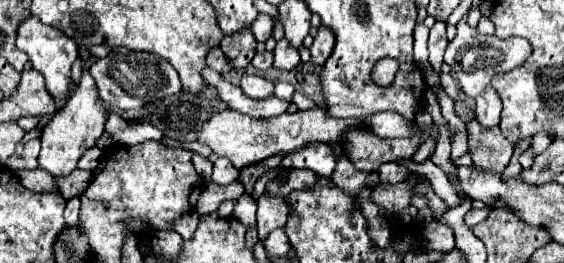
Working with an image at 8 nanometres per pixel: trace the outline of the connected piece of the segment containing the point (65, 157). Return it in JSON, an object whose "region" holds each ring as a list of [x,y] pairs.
{"region":[[[89,57],[83,63],[83,75],[81,81],[75,85],[75,89],[71,91],[69,99],[65,101],[65,105],[49,119],[49,123],[45,125],[43,133],[41,133],[41,153],[39,153],[39,167],[47,169],[53,177],[57,175],[67,175],[73,169],[77,169],[77,161],[79,157],[91,149],[95,145],[95,141],[105,133],[105,123],[109,117],[107,107],[103,105],[103,101],[99,99],[97,93],[97,85],[93,81],[93,77],[89,75],[89,67],[97,61],[97,57]]]}

